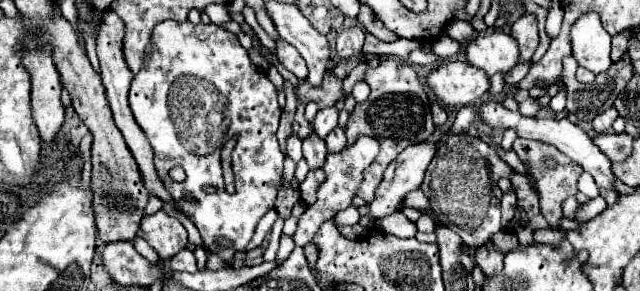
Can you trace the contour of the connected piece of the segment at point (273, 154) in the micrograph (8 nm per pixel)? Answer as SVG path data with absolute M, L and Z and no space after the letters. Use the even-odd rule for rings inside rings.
M190 21L158 23L152 33L146 65L132 79L130 109L154 149L154 163L156 163L158 177L162 179L172 199L198 227L204 241L204 249L208 253L216 253L224 261L232 259L236 253L244 253L250 239L254 237L258 221L276 203L276 195L278 195L278 187L284 171L284 155L276 139L278 121L282 115L276 87L266 77L266 73L252 63L248 51L240 45L238 37L222 27L216 27L210 33L210 25L204 25L204 23L200 25L192 25ZM232 137L236 137L236 145L232 151L232 171L234 171L236 191L234 195L228 195L224 189L224 175L222 175L224 171L222 171L220 151L222 151L222 145ZM174 165L180 165L186 171L186 181L176 183L170 179L168 171ZM206 187L214 187L216 191L206 193L204 191ZM184 191L194 193L198 203L184 201L182 199ZM220 237L228 237L234 243L234 247L222 249L216 241Z

